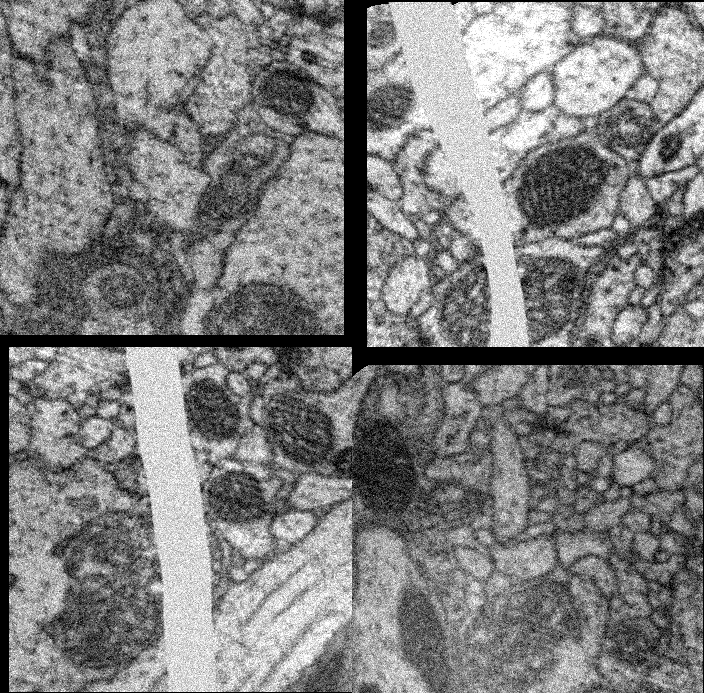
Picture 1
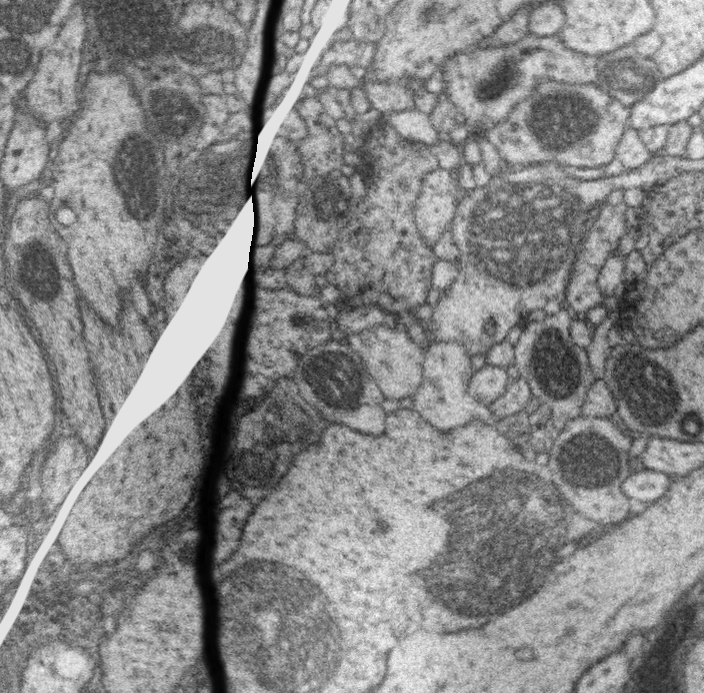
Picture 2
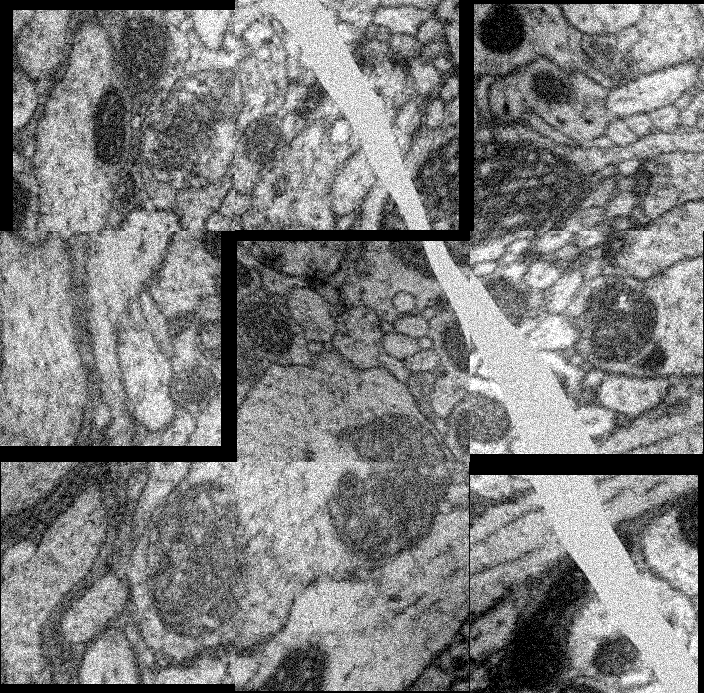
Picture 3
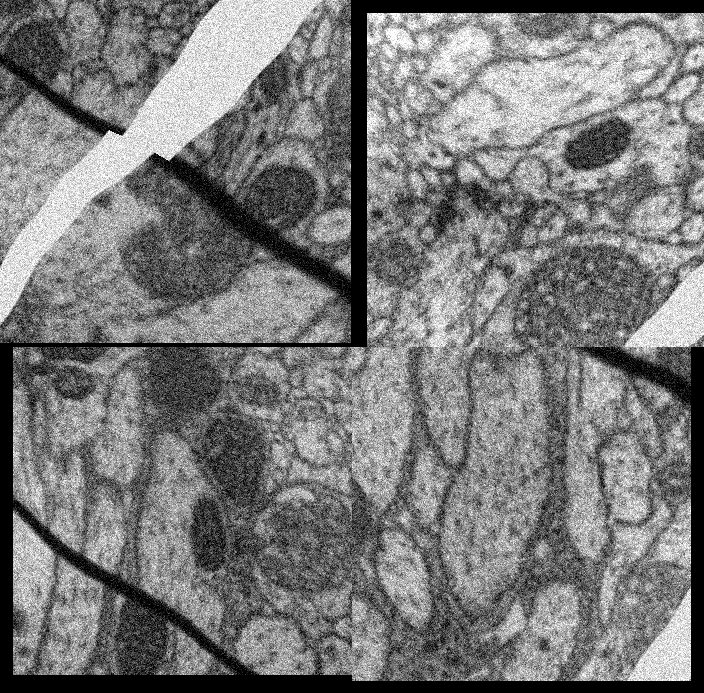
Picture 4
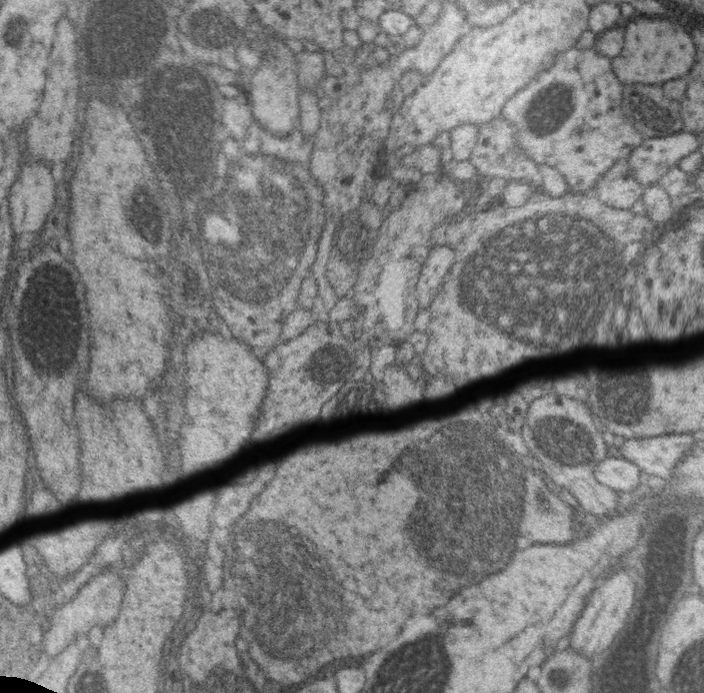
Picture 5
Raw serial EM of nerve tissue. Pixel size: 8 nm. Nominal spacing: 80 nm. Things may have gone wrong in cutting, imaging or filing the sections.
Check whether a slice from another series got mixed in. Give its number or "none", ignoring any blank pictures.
none

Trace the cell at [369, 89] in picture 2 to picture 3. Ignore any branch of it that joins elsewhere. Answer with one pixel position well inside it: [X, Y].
[492, 36]

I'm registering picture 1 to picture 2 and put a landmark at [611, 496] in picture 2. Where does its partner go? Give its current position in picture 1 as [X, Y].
[264, 534]

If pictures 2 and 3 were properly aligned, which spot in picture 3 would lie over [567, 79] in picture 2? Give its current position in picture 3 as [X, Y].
[559, 50]

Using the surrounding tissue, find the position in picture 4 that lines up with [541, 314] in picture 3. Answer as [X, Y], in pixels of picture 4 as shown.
[300, 91]

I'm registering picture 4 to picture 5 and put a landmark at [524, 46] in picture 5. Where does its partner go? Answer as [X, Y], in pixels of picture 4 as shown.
[578, 87]

